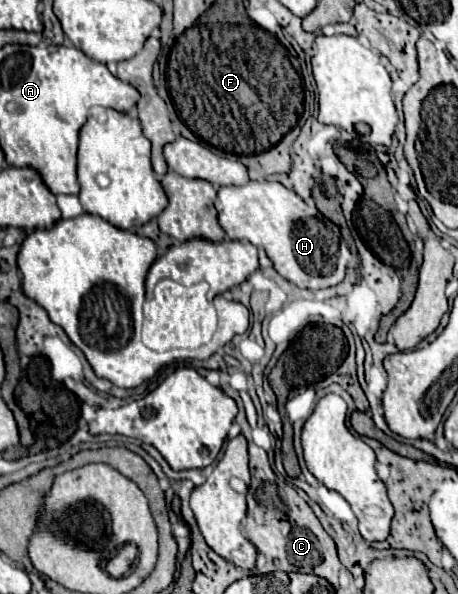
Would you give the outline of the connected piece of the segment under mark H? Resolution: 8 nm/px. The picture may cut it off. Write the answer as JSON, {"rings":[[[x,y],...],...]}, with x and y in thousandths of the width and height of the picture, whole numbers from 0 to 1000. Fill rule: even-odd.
{"rings":[[[555,306],[533,313],[480,313],[467,340],[476,354],[476,374],[511,404],[541,404],[555,414],[572,414],[616,468],[655,485],[707,485],[734,471],[734,444],[742,421],[742,387],[716,367],[707,367],[686,347],[672,347],[642,320],[620,316],[607,306]],[[572,374],[572,394],[559,377]]]}

